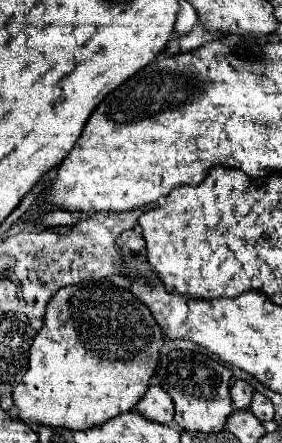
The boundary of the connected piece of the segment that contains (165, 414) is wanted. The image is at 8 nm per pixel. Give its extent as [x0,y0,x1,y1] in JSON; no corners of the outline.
[136,385,174,425]

